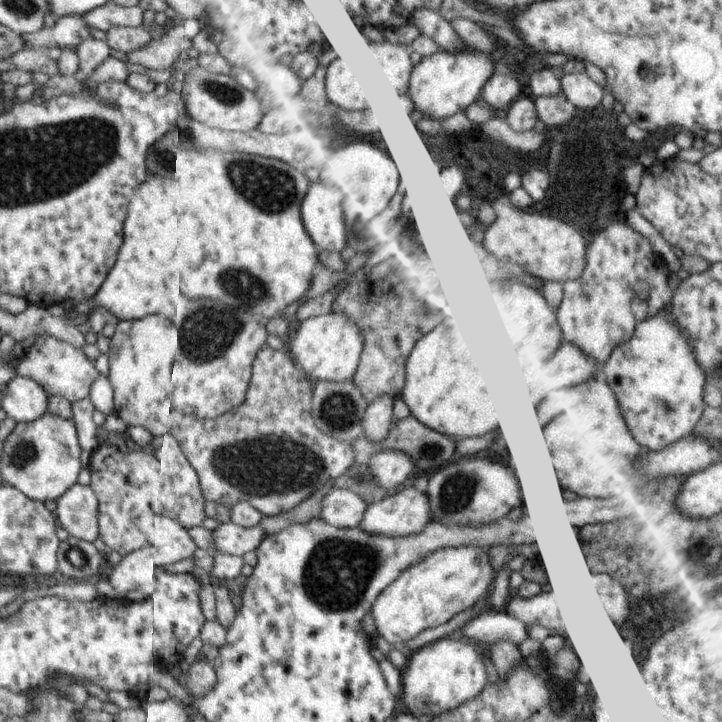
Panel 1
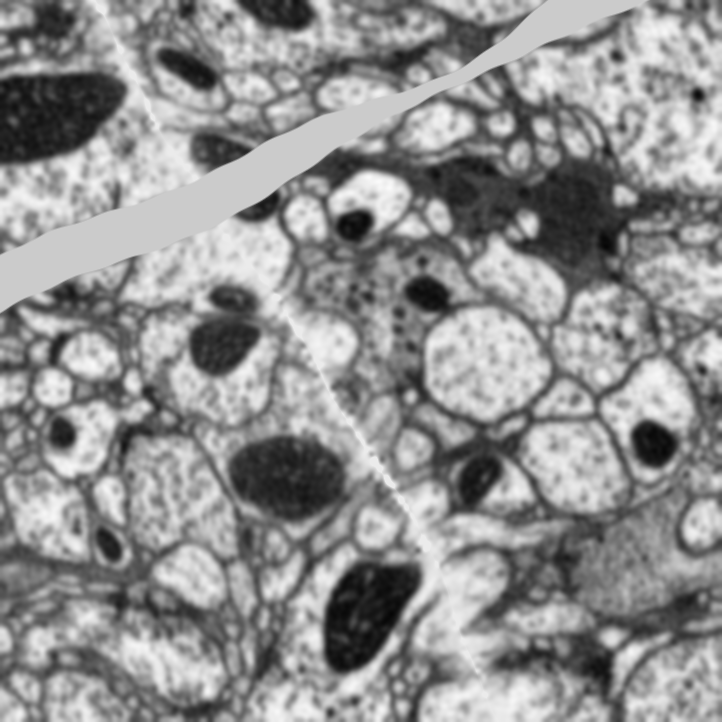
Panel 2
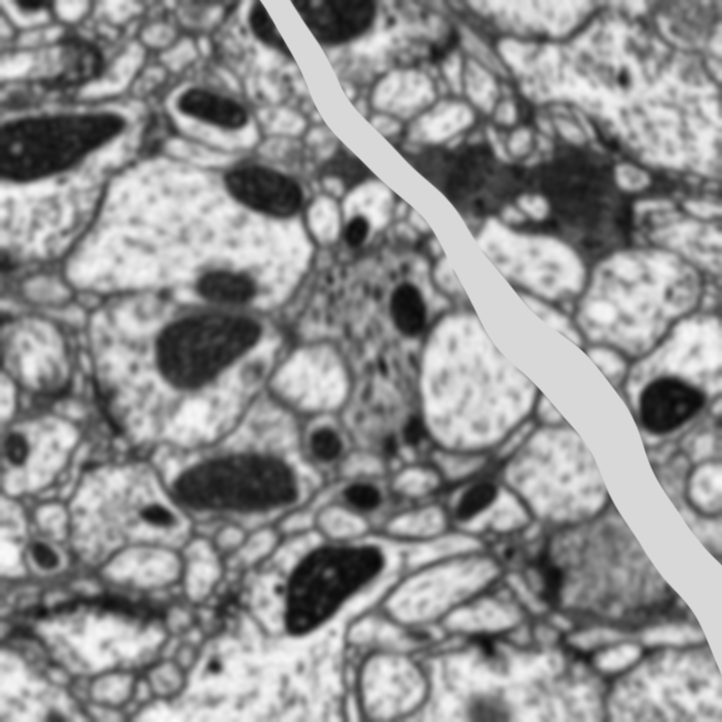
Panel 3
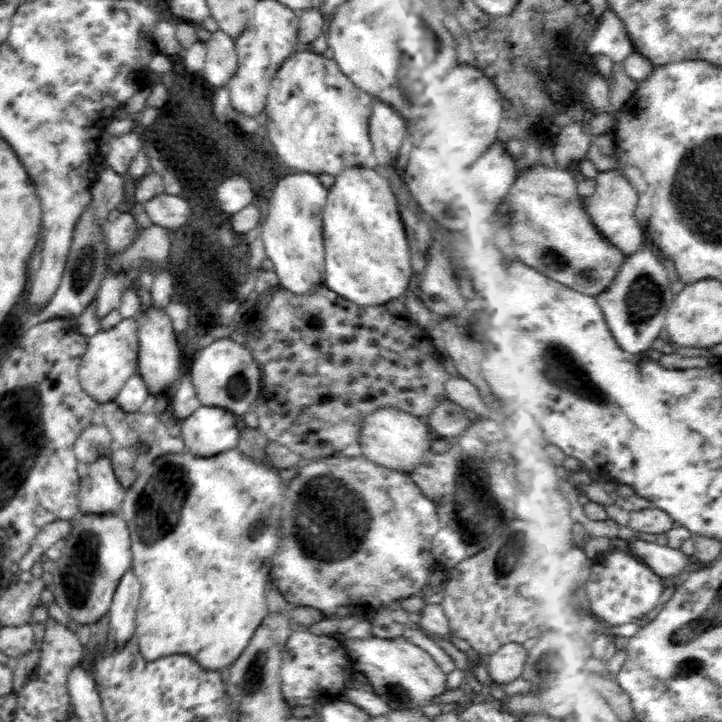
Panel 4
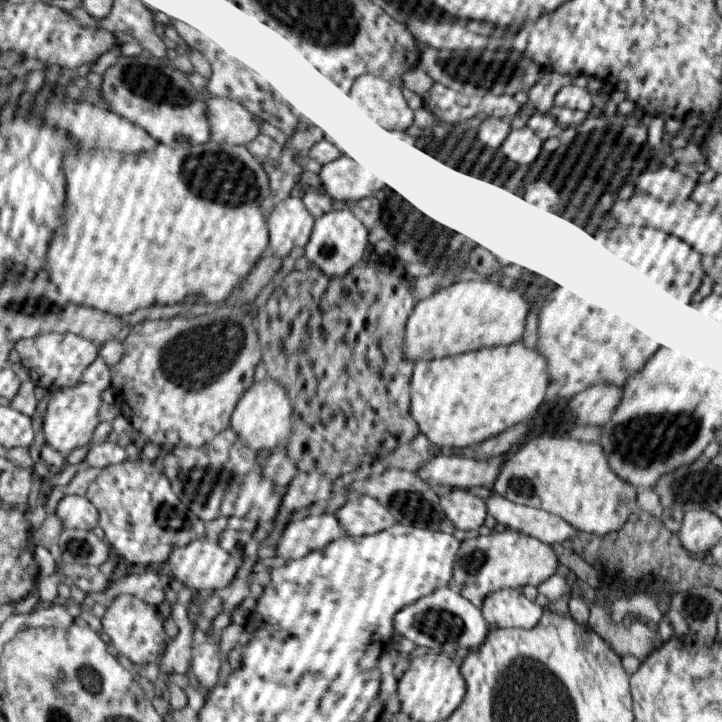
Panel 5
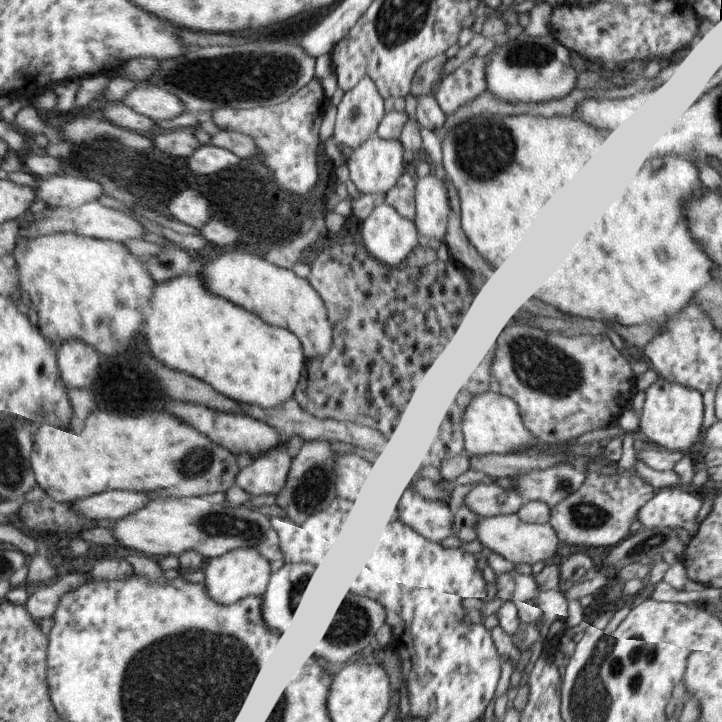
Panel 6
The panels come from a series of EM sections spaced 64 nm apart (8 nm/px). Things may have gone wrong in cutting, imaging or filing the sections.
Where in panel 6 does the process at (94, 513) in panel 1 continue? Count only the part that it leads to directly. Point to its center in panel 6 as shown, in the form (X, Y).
(669, 509)

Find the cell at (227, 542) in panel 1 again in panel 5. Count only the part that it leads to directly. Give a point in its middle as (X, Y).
(308, 536)

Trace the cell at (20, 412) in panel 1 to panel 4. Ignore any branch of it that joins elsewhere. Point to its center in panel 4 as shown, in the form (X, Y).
(343, 717)

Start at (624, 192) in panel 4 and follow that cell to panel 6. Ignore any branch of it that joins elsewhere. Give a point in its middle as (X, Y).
(241, 573)

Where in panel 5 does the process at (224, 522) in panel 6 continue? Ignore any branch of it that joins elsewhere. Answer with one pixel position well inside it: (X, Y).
(504, 562)

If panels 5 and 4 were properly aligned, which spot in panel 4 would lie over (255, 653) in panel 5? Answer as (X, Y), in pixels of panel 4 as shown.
(631, 472)

